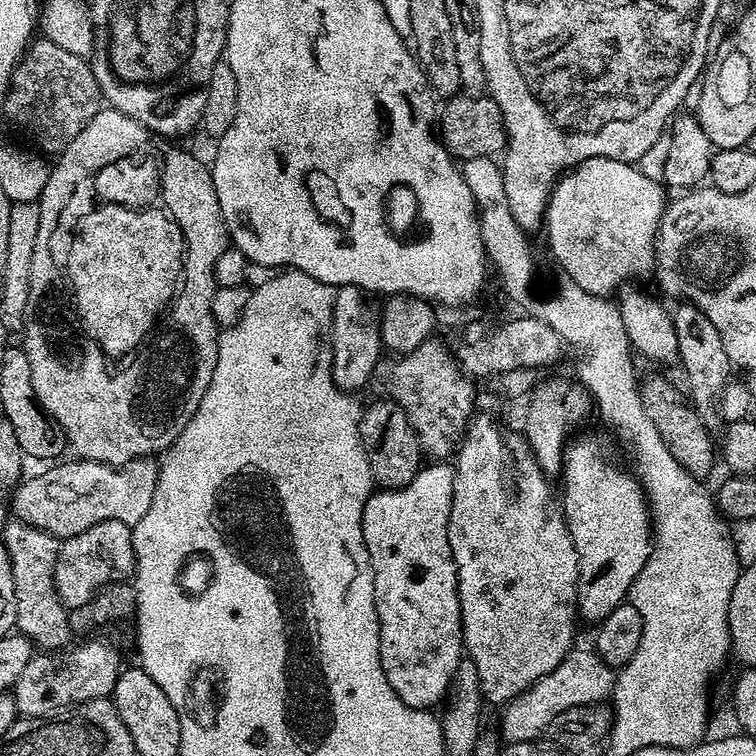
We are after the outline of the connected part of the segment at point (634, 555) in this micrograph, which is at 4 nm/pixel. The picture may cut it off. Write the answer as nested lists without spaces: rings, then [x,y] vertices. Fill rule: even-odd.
[[[596,440],[567,445],[562,463],[562,507],[580,559],[579,619],[599,622],[628,599],[628,591],[652,553],[652,517],[648,498],[631,471],[623,472]]]

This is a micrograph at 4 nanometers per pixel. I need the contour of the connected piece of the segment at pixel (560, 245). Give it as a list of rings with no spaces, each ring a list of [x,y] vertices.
[[[603,158],[585,160],[564,174],[569,176],[561,175],[548,194],[543,227],[548,228],[552,256],[560,263],[561,270],[568,275],[565,277],[571,283],[582,286],[582,290],[595,296],[611,297],[612,291],[615,293],[621,285],[631,281],[628,280],[631,276],[651,273],[654,268],[656,235],[666,207],[665,189],[659,179],[651,180],[646,173],[636,168],[639,167],[635,163],[622,160],[613,160],[611,163]]]

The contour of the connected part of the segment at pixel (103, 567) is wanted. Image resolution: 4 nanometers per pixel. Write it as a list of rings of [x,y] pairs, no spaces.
[[[107,520],[61,543],[58,562],[54,566],[54,586],[64,607],[71,610],[87,603],[109,585],[127,581],[135,571],[136,551],[132,545],[131,527]]]

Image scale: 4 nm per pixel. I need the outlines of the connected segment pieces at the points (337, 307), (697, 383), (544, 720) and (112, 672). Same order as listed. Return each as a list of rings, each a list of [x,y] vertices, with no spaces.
[[[349,284],[337,287],[332,298],[330,317],[332,381],[346,392],[355,393],[356,388],[362,387],[368,379],[371,381],[376,366],[382,359],[380,314],[377,305],[372,305],[372,300],[371,295]]]
[[[690,302],[679,305],[680,308],[671,313],[674,332],[677,334],[678,364],[684,367],[684,376],[688,379],[688,388],[692,391],[690,400],[701,413],[706,414],[717,407],[720,393],[724,385],[729,383],[730,365],[726,346],[722,346],[722,338],[718,338],[718,330],[714,330],[714,322],[710,322],[702,310],[698,310]]]
[[[573,650],[548,676],[532,685],[522,696],[503,705],[498,736],[504,744],[526,742],[543,737],[550,722],[574,706],[586,706],[607,701],[616,687],[617,673],[595,651]]]
[[[84,640],[81,644],[75,644],[63,649],[59,654],[48,650],[43,654],[33,655],[26,670],[18,674],[18,682],[12,687],[10,694],[16,699],[16,710],[21,717],[43,720],[55,717],[65,710],[75,709],[77,704],[84,704],[87,700],[103,700],[111,697],[122,671],[119,650],[108,640]]]

